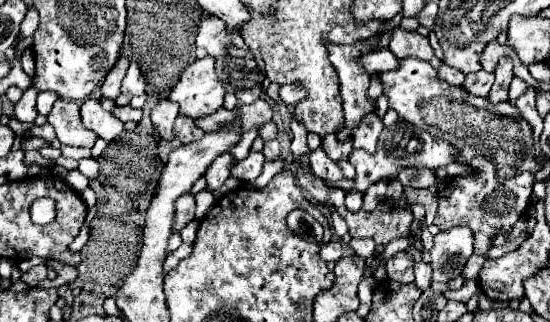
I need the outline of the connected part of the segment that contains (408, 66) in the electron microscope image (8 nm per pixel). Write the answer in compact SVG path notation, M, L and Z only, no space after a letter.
M416 58L400 60L400 66L396 70L382 72L382 74L378 74L378 78L384 86L384 96L388 98L390 108L396 110L404 122L414 124L426 132L428 132L428 120L424 120L424 116L420 116L420 100L432 100L432 96L448 96L448 100L468 100L468 92L464 88L454 88L446 82L440 84L440 78L436 74L436 70L430 66L430 62L416 60Z

